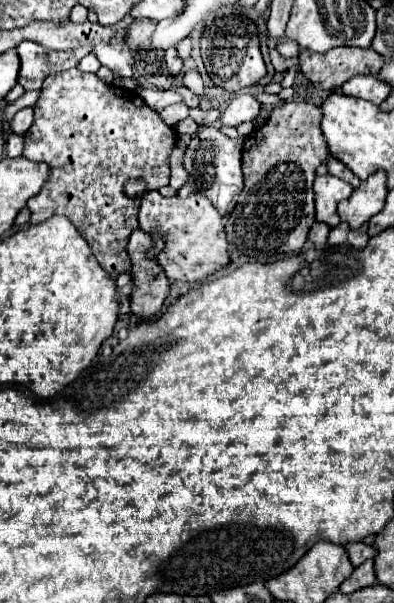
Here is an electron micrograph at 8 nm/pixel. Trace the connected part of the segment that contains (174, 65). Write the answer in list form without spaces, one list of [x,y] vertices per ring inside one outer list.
[[[168,49],[168,51],[166,51],[166,65],[168,65],[168,71],[170,71],[172,75],[178,75],[178,73],[180,73],[180,69],[182,69],[182,59],[180,59],[180,55],[178,55],[176,49]]]

